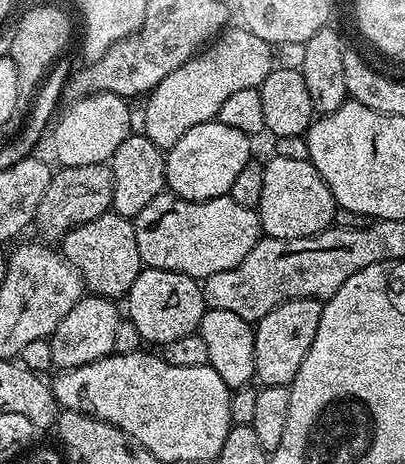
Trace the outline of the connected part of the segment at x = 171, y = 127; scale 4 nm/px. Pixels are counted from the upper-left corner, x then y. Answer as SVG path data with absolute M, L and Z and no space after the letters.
M244 27L226 28L216 39L209 42L204 49L201 50L197 56L187 59L187 63L183 63L183 67L175 67L175 71L171 71L171 75L167 75L167 79L163 79L157 84L153 90L144 98L145 101L145 129L143 129L143 136L151 139L151 143L155 143L163 151L168 151L172 145L179 143L179 139L183 135L187 135L187 131L191 131L191 127L199 127L199 123L204 121L211 121L216 118L219 107L223 107L223 102L230 97L231 94L238 91L247 91L248 89L258 88L263 79L267 79L267 75L275 68L275 49L274 46L269 45L263 39L259 39L259 35L255 35L250 29Z

